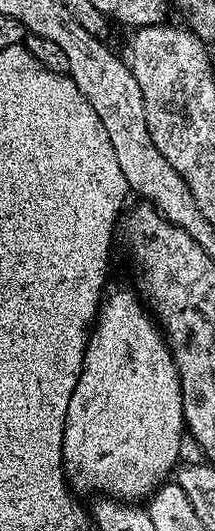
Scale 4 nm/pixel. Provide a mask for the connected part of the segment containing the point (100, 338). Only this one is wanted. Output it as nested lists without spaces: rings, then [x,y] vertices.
[[[119,288],[116,292],[108,291],[105,299],[100,303],[97,323],[92,327],[91,335],[87,338],[81,378],[77,378],[77,390],[73,390],[73,398],[69,398],[69,414],[65,414],[67,425],[63,439],[63,471],[67,474],[68,485],[76,493],[99,492],[95,494],[102,494],[104,497],[124,502],[143,502],[176,471],[177,465],[180,463],[179,447],[183,444],[183,436],[185,440],[185,425],[183,423],[183,391],[179,381],[179,371],[173,362],[171,351],[162,331],[157,327],[156,321],[145,311],[144,301],[134,291],[132,292],[127,288]]]

